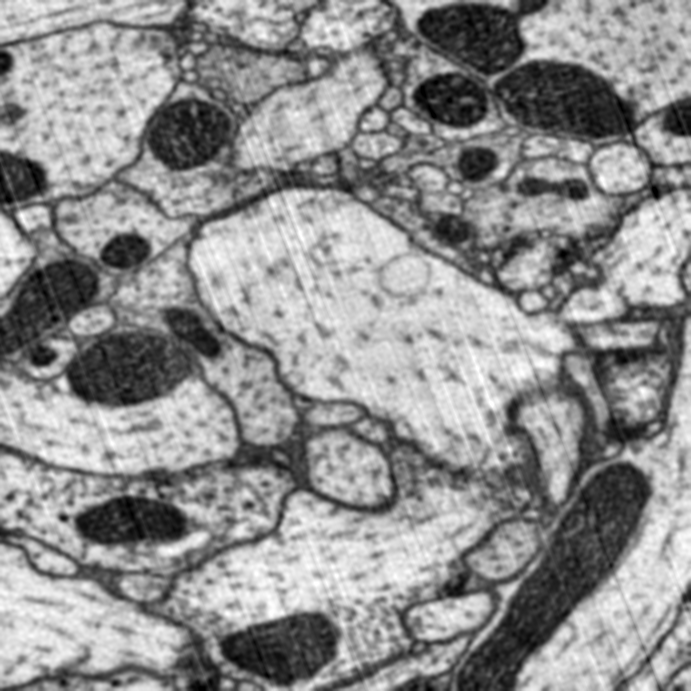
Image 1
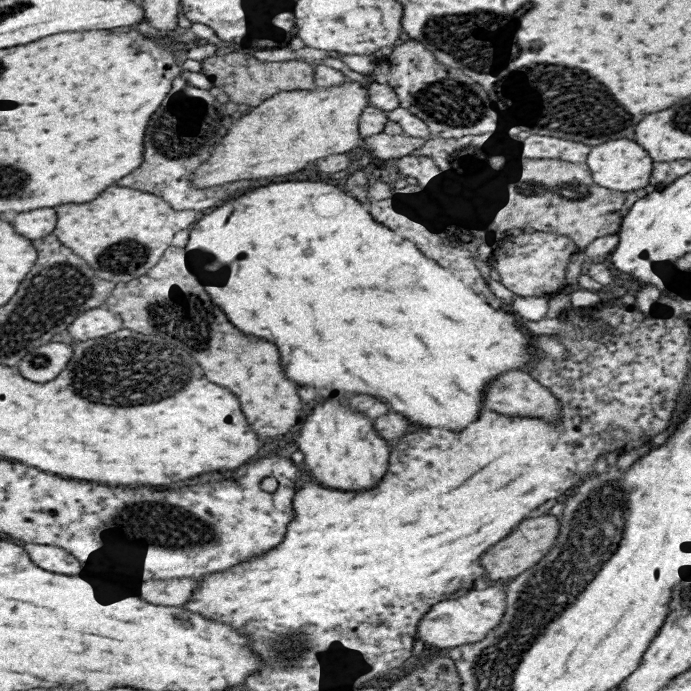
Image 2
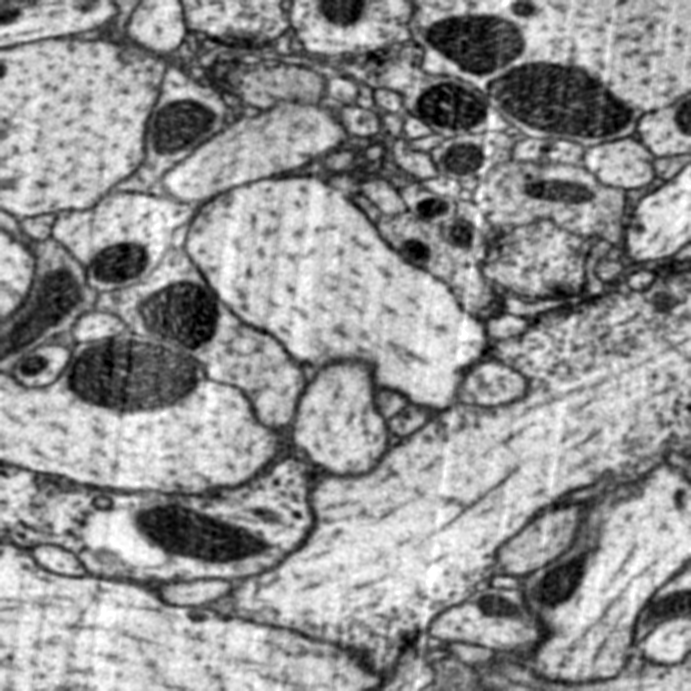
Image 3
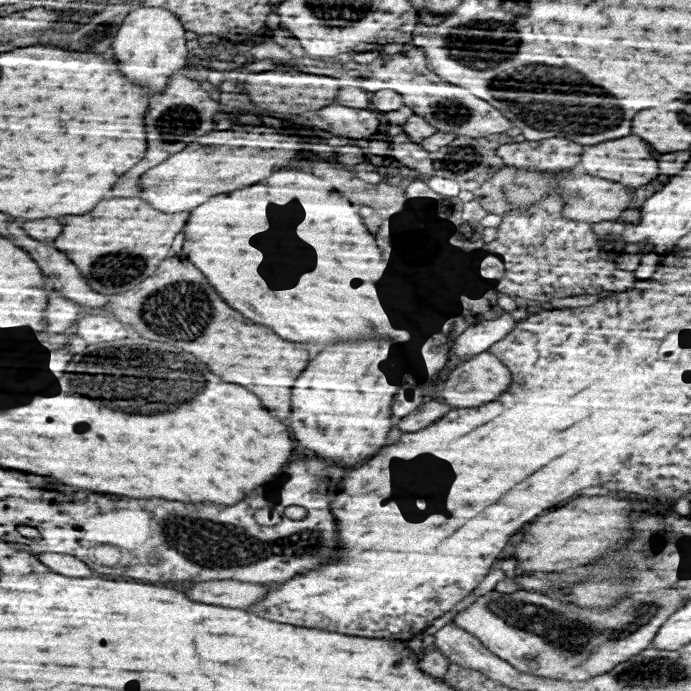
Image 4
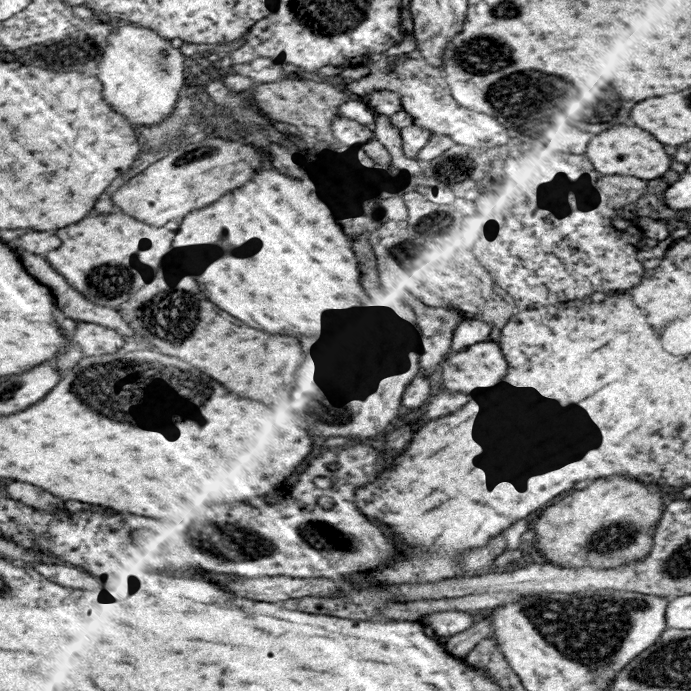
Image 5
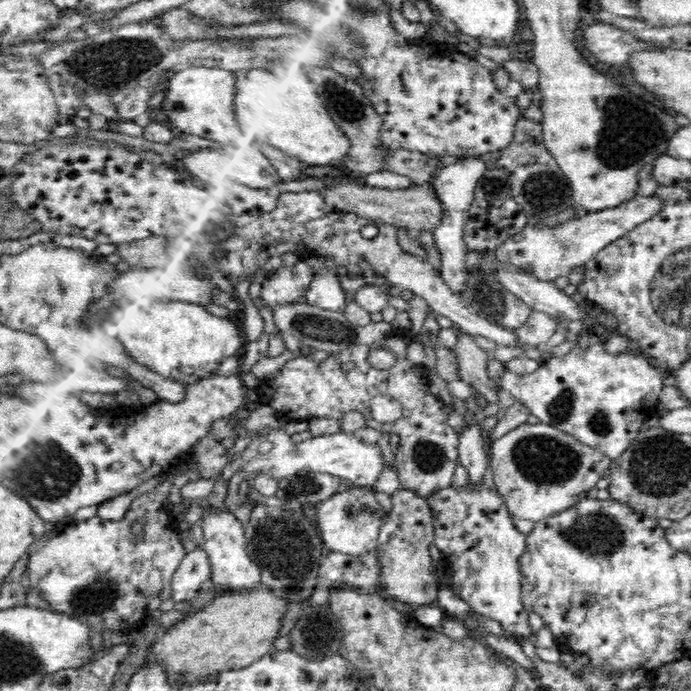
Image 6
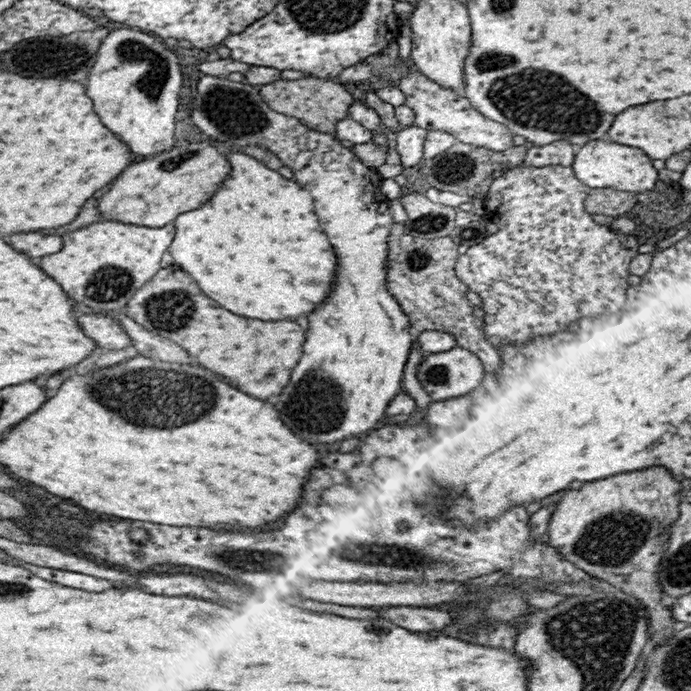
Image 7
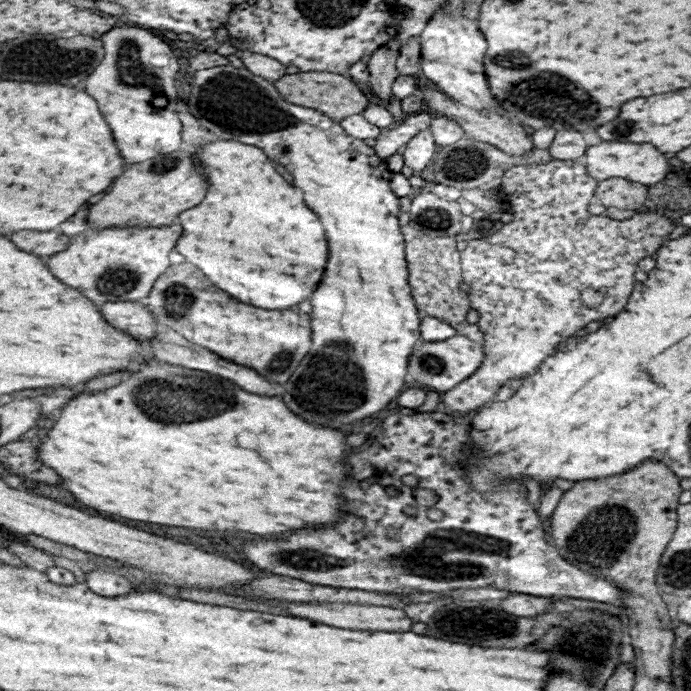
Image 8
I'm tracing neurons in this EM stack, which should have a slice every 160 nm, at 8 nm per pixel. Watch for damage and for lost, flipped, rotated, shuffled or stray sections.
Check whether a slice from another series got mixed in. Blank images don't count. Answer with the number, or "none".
6

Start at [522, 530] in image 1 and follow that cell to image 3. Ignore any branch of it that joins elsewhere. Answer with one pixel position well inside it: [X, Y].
[542, 543]

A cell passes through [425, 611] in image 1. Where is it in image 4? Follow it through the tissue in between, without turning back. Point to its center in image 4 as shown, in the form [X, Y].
[539, 635]

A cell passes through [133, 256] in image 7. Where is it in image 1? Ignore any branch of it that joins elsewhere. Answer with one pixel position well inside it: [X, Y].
[119, 227]

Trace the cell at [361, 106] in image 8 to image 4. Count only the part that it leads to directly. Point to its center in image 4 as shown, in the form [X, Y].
[283, 90]

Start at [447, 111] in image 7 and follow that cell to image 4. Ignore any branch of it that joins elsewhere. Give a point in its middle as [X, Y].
[450, 108]

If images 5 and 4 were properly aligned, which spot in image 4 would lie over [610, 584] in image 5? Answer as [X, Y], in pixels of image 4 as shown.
[603, 592]

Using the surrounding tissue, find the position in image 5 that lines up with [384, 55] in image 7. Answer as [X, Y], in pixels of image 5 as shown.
[385, 58]

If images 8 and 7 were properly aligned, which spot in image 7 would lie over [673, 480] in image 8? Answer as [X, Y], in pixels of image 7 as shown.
[681, 475]

